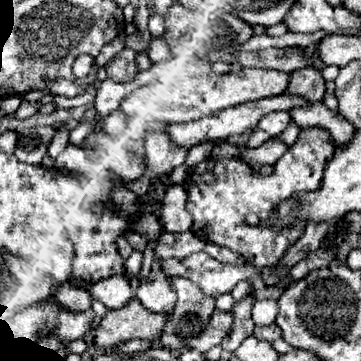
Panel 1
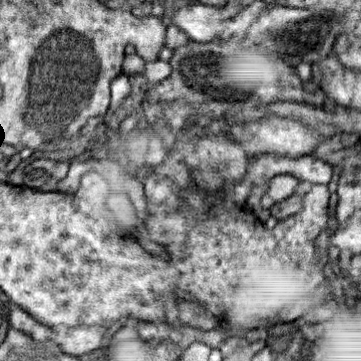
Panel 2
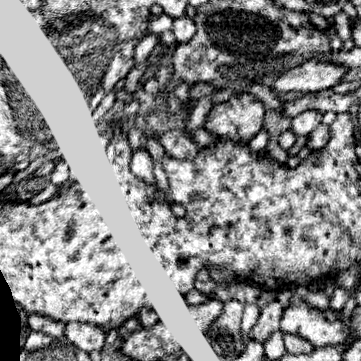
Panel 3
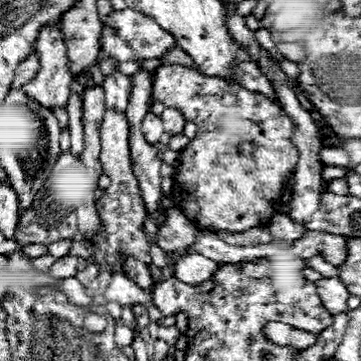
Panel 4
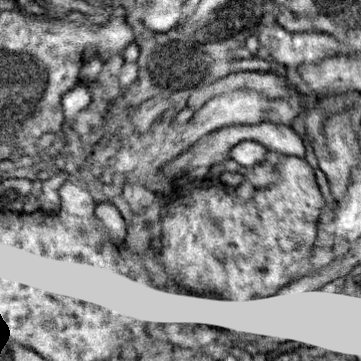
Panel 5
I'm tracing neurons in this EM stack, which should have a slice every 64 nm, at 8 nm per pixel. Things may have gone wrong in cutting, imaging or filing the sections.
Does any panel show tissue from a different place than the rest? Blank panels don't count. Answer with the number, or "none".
none

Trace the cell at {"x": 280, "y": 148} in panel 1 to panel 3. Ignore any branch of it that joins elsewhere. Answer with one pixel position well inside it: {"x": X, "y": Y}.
{"x": 317, "y": 139}

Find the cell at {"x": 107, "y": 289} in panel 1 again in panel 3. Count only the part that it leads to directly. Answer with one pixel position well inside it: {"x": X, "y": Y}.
{"x": 83, "y": 336}

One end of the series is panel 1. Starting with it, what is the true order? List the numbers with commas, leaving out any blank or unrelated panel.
1, 4, 5, 2, 3

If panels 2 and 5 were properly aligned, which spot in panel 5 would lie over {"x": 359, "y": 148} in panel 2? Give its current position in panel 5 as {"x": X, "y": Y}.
{"x": 320, "y": 112}

